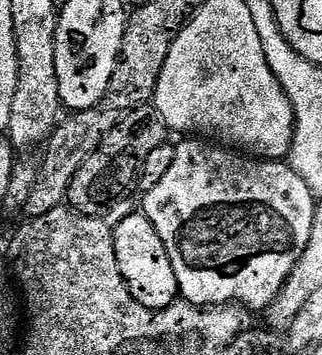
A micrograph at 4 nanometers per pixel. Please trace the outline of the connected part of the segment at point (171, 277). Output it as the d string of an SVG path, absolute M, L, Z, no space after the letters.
M143 212L129 214L121 223L113 226L113 243L115 260L119 260L123 280L131 296L135 296L143 308L160 312L178 301L179 291L175 268L171 268L171 256L167 256L167 248L163 248L163 240L159 240L155 224L151 224Z

